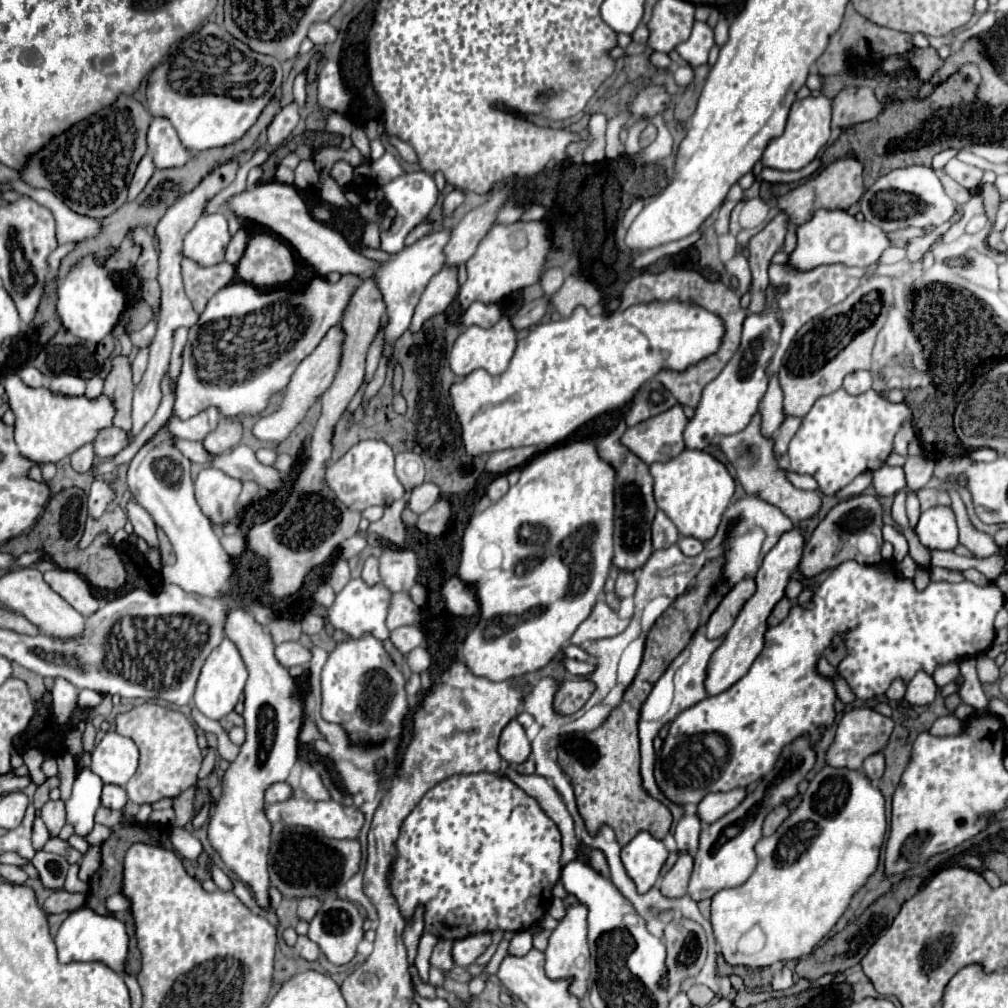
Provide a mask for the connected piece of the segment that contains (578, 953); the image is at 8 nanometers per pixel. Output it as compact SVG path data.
M572 895L566 897L566 917L558 923L558 927L552 931L552 937L548 941L546 955L546 975L552 981L568 979L570 981L570 995L582 999L588 991L590 981L590 951L588 951L588 939L586 939L586 907L580 905Z

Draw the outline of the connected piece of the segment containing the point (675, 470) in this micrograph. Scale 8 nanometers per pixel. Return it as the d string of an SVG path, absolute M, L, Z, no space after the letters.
M686 449L666 463L652 463L650 475L654 477L656 505L672 519L678 533L684 537L696 537L700 541L712 539L736 487L724 463L704 451Z

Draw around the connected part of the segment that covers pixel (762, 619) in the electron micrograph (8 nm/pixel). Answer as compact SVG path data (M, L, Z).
M794 527L794 529L786 531L780 537L780 541L764 555L764 561L756 575L756 585L758 585L756 593L746 601L744 609L736 617L736 623L726 633L724 643L718 647L718 651L714 651L714 655L710 659L710 671L708 671L708 679L706 679L708 695L718 695L718 693L726 691L730 685L734 685L742 675L746 675L746 671L750 669L754 659L760 655L760 651L764 647L764 635L768 631L766 619L770 617L776 603L784 597L788 581L790 581L792 573L798 569L798 565L802 561L802 553L804 553L804 543L806 543L804 531L800 527Z

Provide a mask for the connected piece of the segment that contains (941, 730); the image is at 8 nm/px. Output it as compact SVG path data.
M946 715L946 717L940 717L934 721L932 729L930 729L932 735L936 737L948 737L948 735L962 735L964 733L964 723L960 719L956 719L954 715Z

